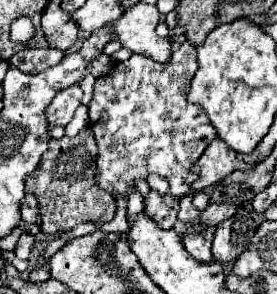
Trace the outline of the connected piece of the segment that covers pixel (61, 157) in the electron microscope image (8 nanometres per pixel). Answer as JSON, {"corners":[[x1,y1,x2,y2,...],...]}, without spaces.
{"corners":[[84,127,72,139,62,137,54,141,56,145,50,145,38,169,26,179,26,193,32,193,42,209,42,229,46,233,62,233,74,229,82,221,112,221,116,215,116,201,110,193,102,193,102,189,94,185,96,141,90,127]]}

